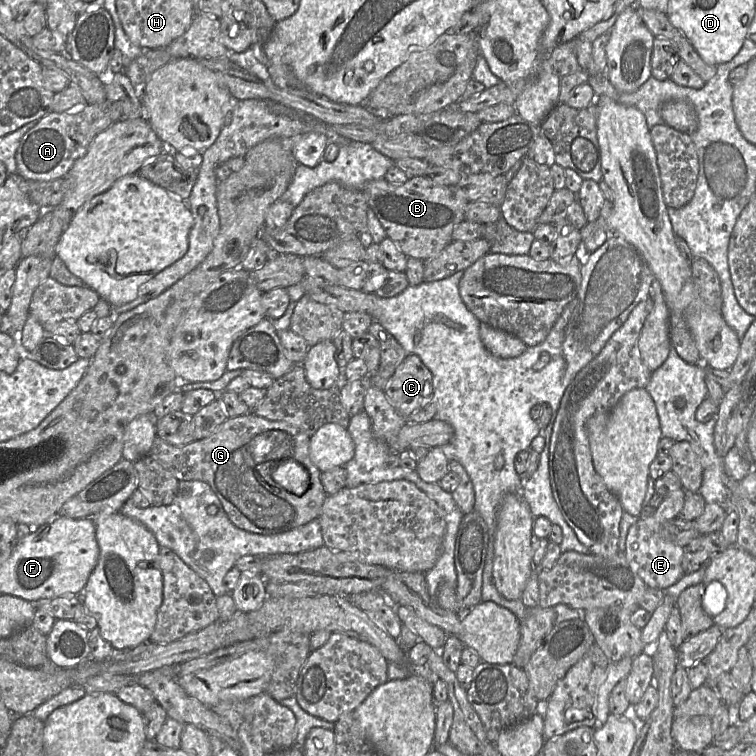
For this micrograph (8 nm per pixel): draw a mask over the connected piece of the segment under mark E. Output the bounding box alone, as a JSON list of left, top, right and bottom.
[623,488,687,590]

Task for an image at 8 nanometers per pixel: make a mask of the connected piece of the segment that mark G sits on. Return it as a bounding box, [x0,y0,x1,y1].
[150,413,327,535]

